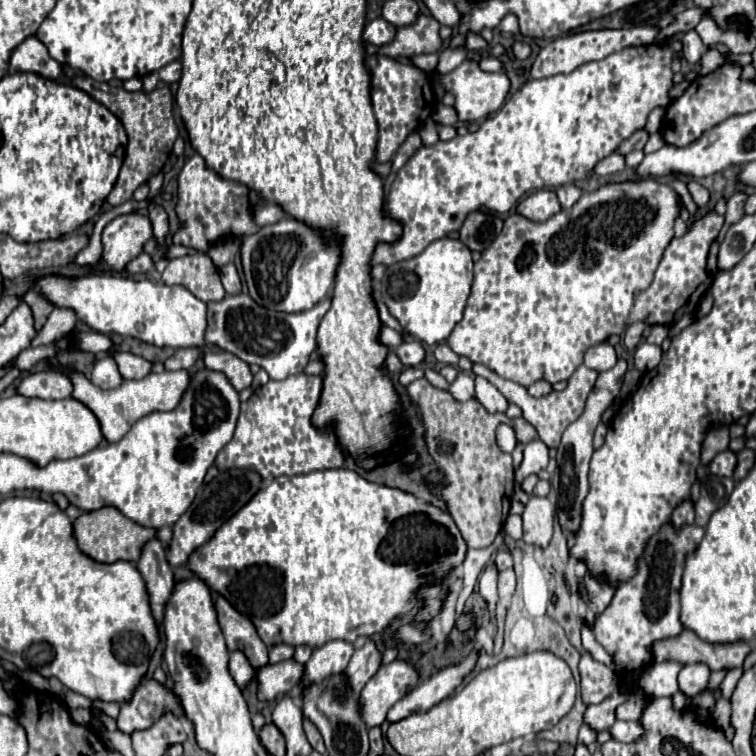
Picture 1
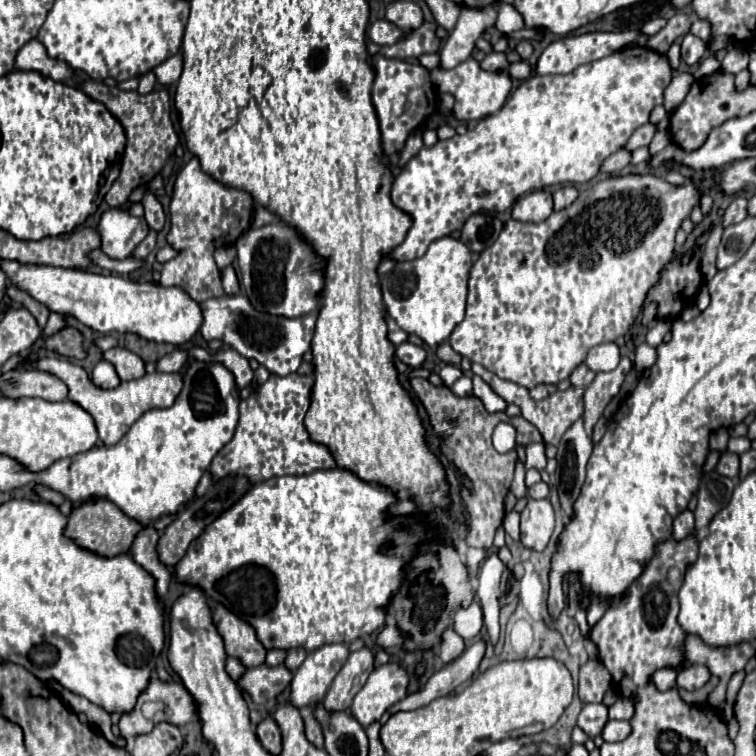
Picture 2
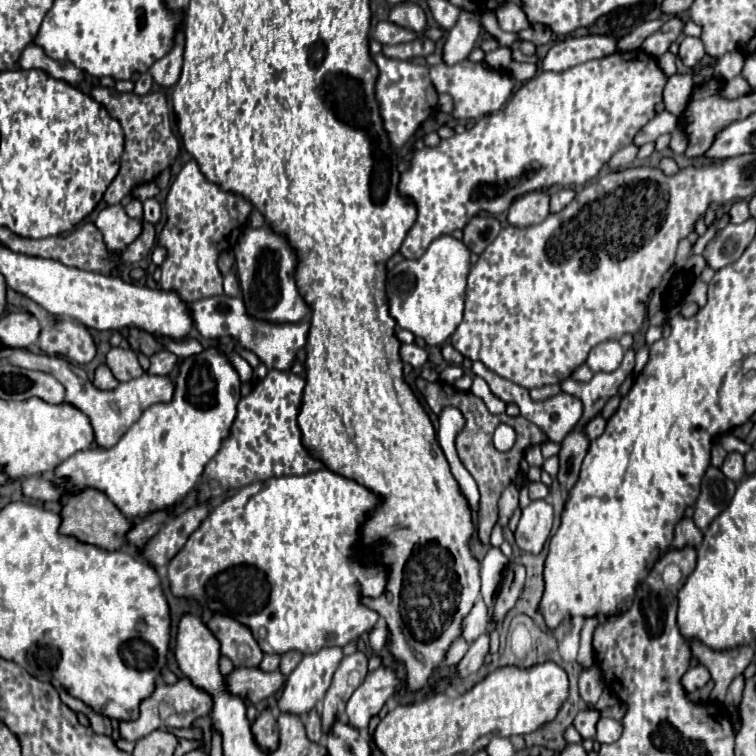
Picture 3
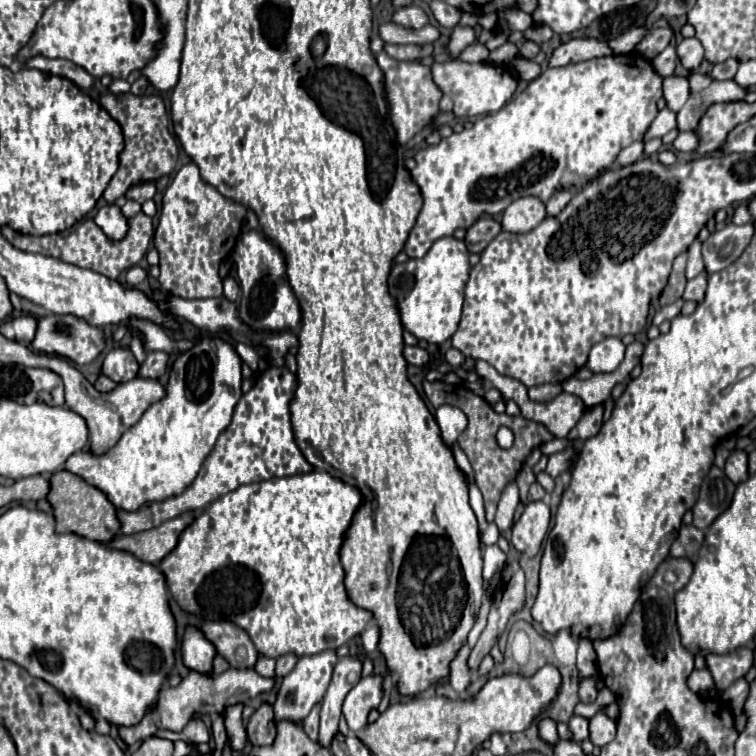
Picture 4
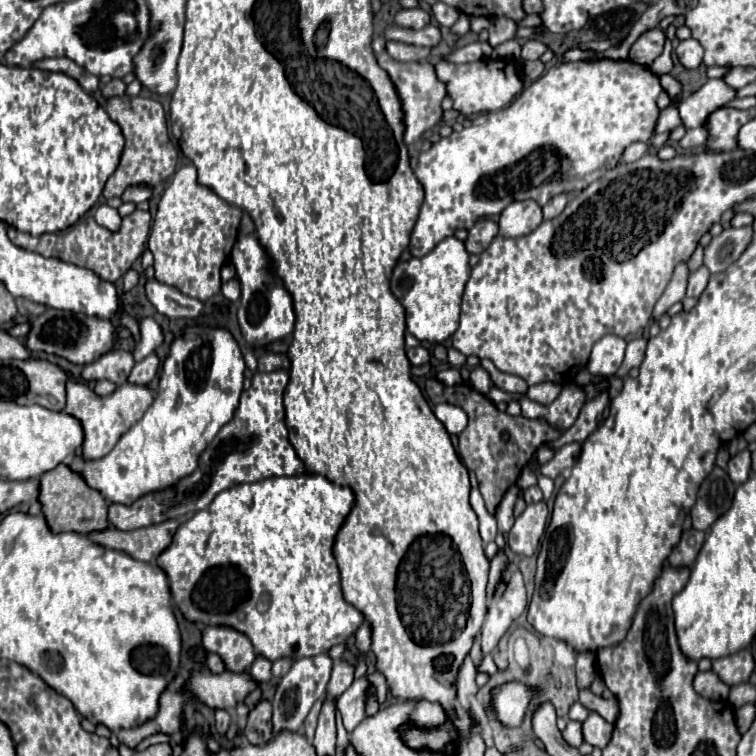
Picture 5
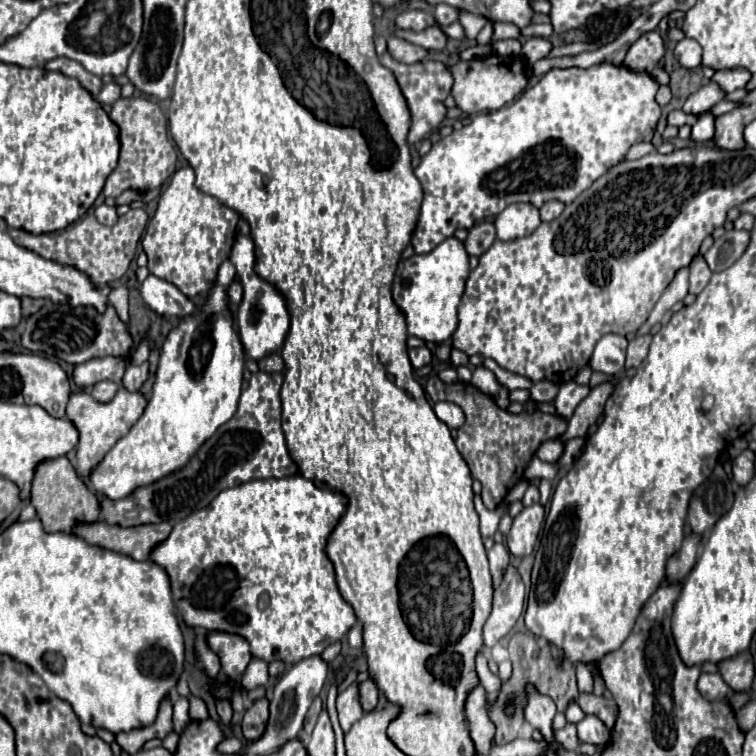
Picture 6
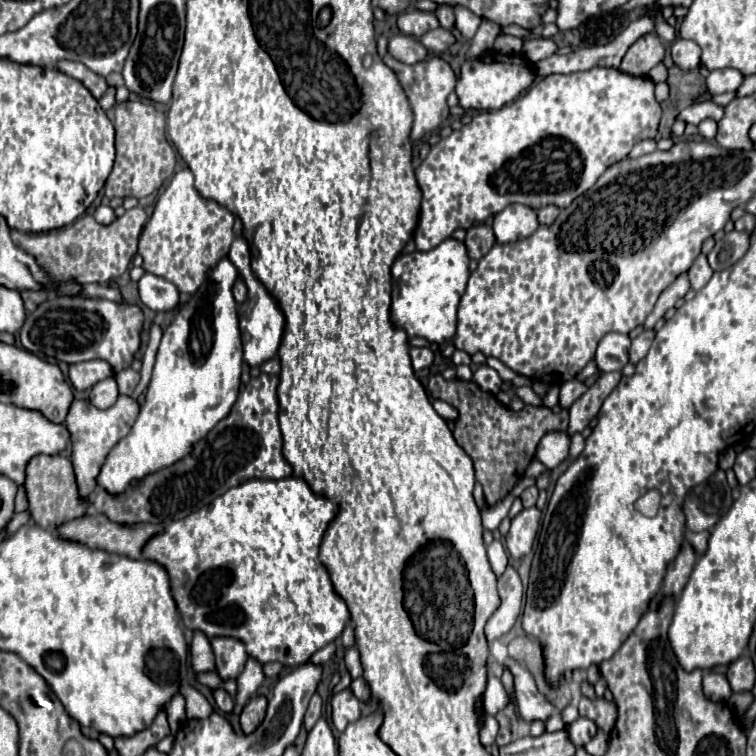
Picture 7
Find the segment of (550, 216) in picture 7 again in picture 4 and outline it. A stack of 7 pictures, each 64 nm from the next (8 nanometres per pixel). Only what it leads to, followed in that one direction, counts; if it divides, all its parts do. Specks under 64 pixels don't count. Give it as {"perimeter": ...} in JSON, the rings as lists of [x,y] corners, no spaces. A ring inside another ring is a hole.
{"perimeter":[[[568,190],[556,192],[556,194],[548,200],[548,204],[546,204],[546,214],[548,214],[548,216],[558,216],[558,214],[562,212],[562,208],[570,202],[570,198],[572,198],[572,194],[570,194]]]}

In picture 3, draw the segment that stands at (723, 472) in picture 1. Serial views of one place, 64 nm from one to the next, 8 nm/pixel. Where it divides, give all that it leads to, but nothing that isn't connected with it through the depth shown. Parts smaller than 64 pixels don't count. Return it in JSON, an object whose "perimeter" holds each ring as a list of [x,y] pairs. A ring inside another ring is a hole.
{"perimeter":[[[732,452],[728,454],[728,458],[724,460],[722,464],[722,472],[734,480],[734,482],[740,482],[744,478],[744,456],[738,454],[738,452]]]}

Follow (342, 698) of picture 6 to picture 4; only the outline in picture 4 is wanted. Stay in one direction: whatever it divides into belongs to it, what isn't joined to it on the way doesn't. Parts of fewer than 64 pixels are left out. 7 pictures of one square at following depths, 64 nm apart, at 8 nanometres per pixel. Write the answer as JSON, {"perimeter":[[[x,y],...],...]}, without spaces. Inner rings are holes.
{"perimeter":[[[366,676],[346,694],[342,714],[352,732],[358,732],[368,724],[368,712],[378,708],[382,698],[382,676]]]}

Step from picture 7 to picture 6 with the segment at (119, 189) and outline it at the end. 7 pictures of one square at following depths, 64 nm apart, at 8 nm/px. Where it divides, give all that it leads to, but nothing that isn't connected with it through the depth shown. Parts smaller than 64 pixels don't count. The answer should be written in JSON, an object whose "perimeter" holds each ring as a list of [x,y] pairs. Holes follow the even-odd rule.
{"perimeter":[[[120,98],[112,104],[110,120],[120,128],[120,160],[116,170],[106,180],[104,194],[118,198],[124,190],[146,194],[162,186],[174,174],[178,154],[168,138],[166,116],[158,104],[146,98]]]}

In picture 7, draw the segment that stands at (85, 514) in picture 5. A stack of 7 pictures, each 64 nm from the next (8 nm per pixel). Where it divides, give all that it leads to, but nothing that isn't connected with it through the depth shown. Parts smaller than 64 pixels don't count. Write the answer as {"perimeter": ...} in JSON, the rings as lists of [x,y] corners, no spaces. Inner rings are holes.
{"perimeter":[[[38,454],[38,456],[30,458],[26,464],[24,488],[26,488],[26,498],[30,504],[30,516],[44,530],[54,530],[56,526],[86,514],[88,502],[78,496],[72,462],[60,454],[54,454],[54,456]]]}

